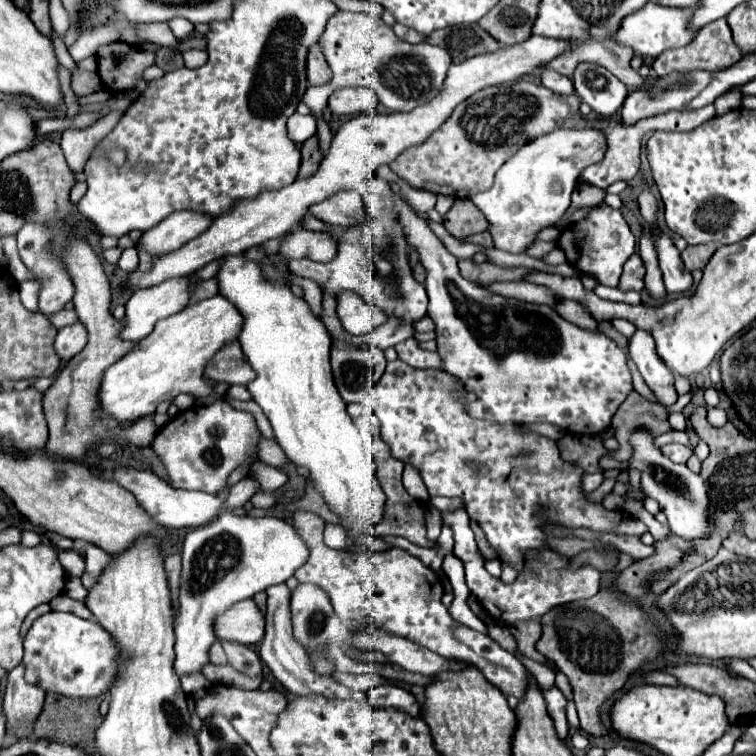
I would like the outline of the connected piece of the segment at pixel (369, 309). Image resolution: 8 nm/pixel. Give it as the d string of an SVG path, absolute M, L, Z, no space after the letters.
M351 290L337 294L337 318L349 334L369 334L373 328L381 326L387 318L383 310L367 304L361 296Z

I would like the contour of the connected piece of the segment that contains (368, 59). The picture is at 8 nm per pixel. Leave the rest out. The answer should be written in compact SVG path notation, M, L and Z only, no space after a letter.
M343 12L333 14L327 22L325 32L319 38L323 56L333 70L333 80L325 86L307 88L303 102L311 110L311 116L319 120L323 108L333 90L343 86L367 86L371 88L383 106L393 112L409 112L417 106L429 104L441 90L447 78L447 68L451 66L451 52L429 42L409 44L399 38L391 26L387 26L381 16L371 16L365 12Z

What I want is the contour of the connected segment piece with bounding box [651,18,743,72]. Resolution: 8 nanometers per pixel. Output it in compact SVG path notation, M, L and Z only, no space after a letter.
M721 18L721 20L709 22L707 26L703 26L703 28L697 32L697 38L693 38L687 46L661 52L661 54L653 60L651 68L653 68L653 72L673 72L673 70L689 72L689 70L699 70L699 68L703 68L703 70L719 70L719 68L731 66L731 64L737 62L741 56L743 56L743 52L741 52L739 46L733 42L733 34L731 34L731 28L729 28L727 20Z

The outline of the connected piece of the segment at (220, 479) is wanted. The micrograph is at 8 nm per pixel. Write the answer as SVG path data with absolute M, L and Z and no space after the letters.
M217 400L209 406L193 406L179 412L173 422L167 422L167 426L157 432L149 448L161 460L173 488L217 494L225 488L229 474L257 454L259 442L261 432L253 414Z

